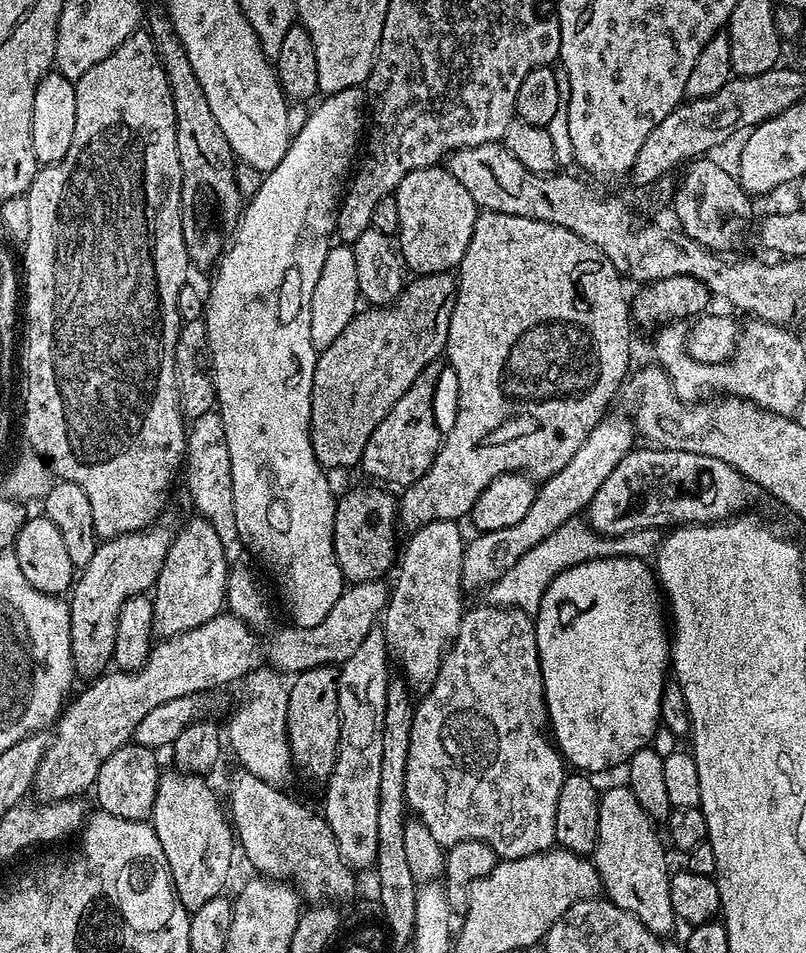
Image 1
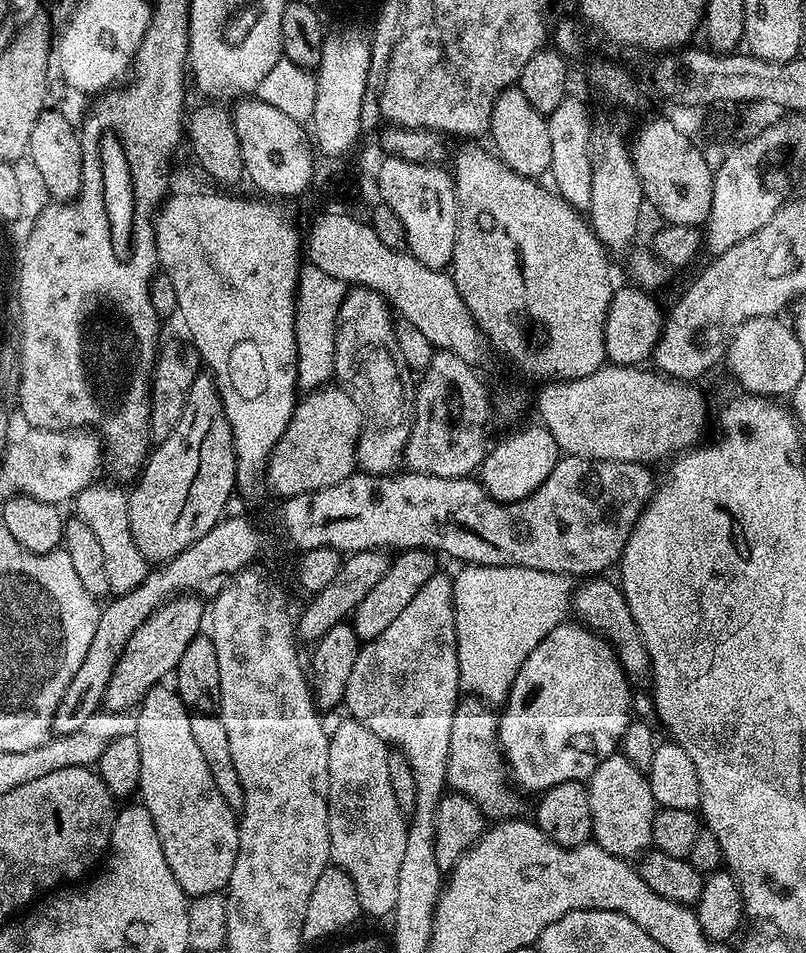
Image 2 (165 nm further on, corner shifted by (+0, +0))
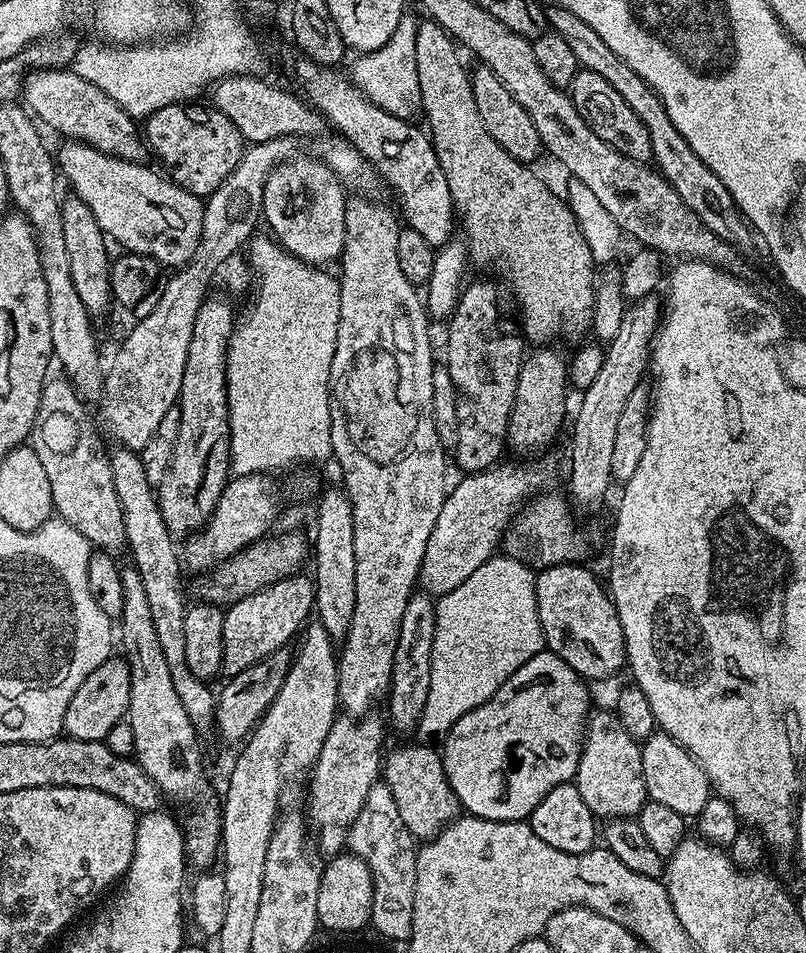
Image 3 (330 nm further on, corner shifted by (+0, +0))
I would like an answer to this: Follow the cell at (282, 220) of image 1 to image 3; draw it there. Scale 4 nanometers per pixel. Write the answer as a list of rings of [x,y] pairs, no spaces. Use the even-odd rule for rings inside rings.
[[[64,142],[55,153],[61,177],[68,179],[71,191],[98,218],[98,226],[109,241],[121,244],[125,253],[148,256],[165,269],[189,264],[198,250],[204,205],[201,197],[190,194],[167,175],[147,168],[147,163],[123,160],[88,144]]]

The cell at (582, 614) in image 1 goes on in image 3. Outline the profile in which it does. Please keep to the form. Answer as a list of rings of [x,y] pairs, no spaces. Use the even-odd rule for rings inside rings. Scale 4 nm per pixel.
[[[545,650],[514,670],[482,706],[470,710],[470,714],[462,714],[462,718],[452,724],[442,740],[444,748],[440,752],[440,762],[450,782],[450,790],[454,790],[467,815],[498,822],[527,821],[534,806],[538,806],[554,786],[567,784],[575,777],[590,715],[587,687],[583,676],[566,666],[558,654]]]

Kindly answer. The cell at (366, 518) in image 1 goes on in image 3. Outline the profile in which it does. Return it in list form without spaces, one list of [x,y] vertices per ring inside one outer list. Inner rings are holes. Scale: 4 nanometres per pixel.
[[[293,574],[227,605],[222,622],[223,675],[228,678],[236,676],[274,654],[274,650],[291,645],[313,615],[315,603],[315,584],[307,575]]]

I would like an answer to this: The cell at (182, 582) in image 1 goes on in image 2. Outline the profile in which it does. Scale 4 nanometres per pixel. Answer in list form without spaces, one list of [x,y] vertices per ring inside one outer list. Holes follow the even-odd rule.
[[[185,594],[169,603],[163,604],[138,630],[134,630],[134,638],[126,642],[126,650],[122,650],[122,658],[118,658],[118,666],[114,666],[114,674],[110,674],[110,686],[106,686],[103,707],[112,712],[124,712],[127,708],[135,709],[144,695],[157,687],[161,682],[175,673],[186,646],[196,636],[201,635],[206,624],[206,608],[195,595]]]

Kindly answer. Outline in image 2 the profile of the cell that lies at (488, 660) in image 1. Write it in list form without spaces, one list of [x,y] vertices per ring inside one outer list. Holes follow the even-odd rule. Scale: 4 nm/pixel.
[[[464,698],[459,701],[450,732],[447,787],[470,799],[488,818],[512,818],[520,800],[508,789],[510,773],[498,743],[498,716],[483,700]],[[493,712],[493,713],[492,713]],[[496,816],[496,817],[492,817]]]

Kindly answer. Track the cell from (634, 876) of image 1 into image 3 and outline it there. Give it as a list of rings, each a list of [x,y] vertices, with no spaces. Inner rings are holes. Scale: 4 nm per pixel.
[[[593,711],[589,715],[574,783],[578,794],[582,794],[582,802],[586,802],[586,806],[590,806],[593,816],[601,821],[639,817],[642,806],[648,803],[648,791],[646,790],[646,778],[642,774],[640,749],[641,745],[634,738],[630,738],[630,734],[626,734],[626,730],[622,727],[622,722],[618,722],[615,711]]]

